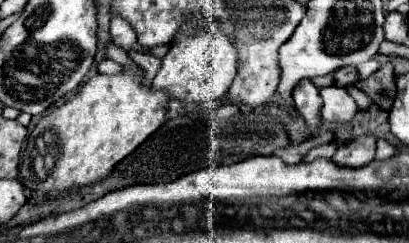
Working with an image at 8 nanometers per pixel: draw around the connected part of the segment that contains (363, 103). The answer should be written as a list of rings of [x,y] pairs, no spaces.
[[[348,86],[346,90],[352,94],[352,98],[356,100],[356,104],[358,104],[358,108],[360,108],[360,110],[368,110],[368,108],[372,106],[370,96],[368,96],[368,94],[364,94],[362,90],[358,90],[358,88],[354,88],[354,86]]]

